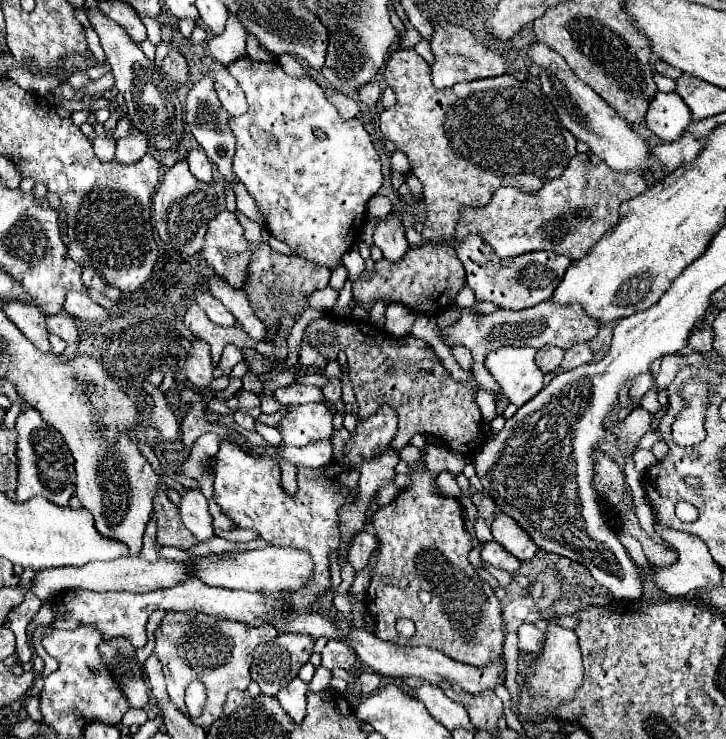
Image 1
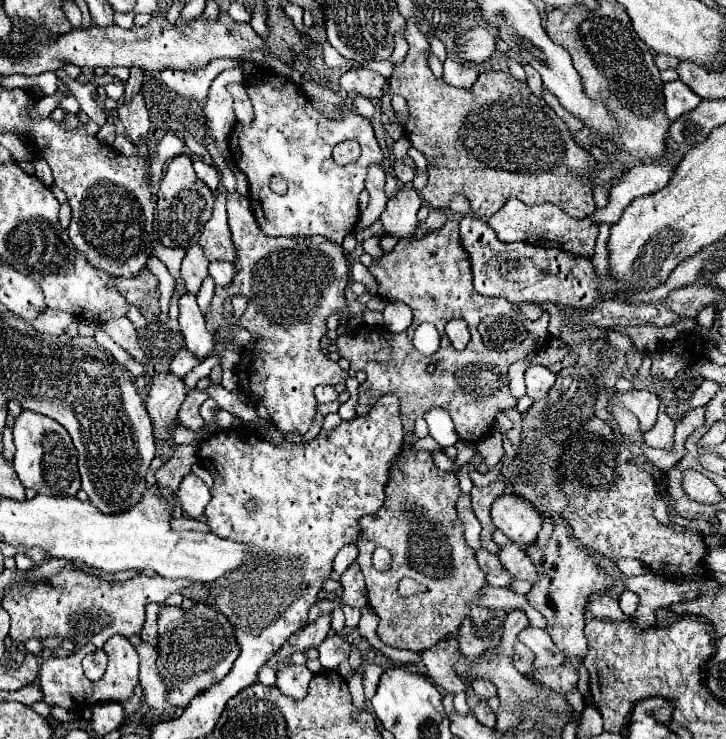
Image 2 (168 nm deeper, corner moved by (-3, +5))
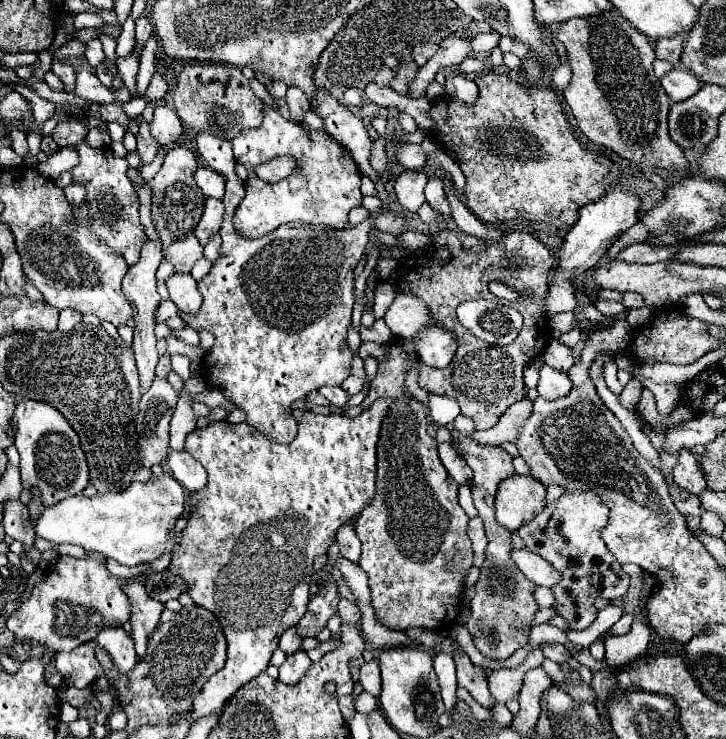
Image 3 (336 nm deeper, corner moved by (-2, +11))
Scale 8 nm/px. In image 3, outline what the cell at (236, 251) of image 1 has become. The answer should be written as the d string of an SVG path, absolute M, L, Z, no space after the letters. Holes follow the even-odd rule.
M208 198L206 200L206 206L204 206L204 214L198 222L198 226L194 228L194 236L206 244L208 238L220 230L220 224L222 224L222 216L224 216L224 206L220 200L214 200L214 198Z

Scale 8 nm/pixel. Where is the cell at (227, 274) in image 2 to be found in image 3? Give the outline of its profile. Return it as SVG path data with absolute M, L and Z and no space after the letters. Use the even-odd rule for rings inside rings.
M216 232L216 236L210 236L208 244L204 246L204 256L206 256L210 262L214 262L214 260L218 258L218 254L220 254L220 234Z

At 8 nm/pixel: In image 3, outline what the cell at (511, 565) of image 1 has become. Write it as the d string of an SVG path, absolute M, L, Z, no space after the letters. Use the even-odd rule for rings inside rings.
M514 550L512 560L522 570L522 574L538 586L552 588L554 584L558 584L558 580L562 580L558 570L550 562L542 560L542 556L538 556L530 550Z

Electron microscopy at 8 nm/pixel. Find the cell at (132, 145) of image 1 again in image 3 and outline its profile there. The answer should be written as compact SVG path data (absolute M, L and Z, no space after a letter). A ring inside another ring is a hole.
M132 52L126 58L116 58L116 66L118 66L120 78L126 84L126 88L130 92L134 92L134 88L136 88L136 74L138 74L138 54Z

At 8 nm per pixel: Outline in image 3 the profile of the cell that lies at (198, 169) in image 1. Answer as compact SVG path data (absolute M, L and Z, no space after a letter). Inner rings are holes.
M198 166L194 178L196 178L198 188L204 192L204 196L218 198L218 200L224 196L224 176L220 176L218 172L214 172L212 168Z

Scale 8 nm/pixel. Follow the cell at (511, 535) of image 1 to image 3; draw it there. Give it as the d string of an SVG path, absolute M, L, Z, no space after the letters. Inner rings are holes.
M508 476L496 492L496 520L516 532L546 506L546 486L532 476Z

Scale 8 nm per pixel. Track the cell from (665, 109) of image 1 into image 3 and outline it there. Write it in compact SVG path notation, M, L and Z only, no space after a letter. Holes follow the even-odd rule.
M674 66L662 76L660 82L672 102L682 102L700 90L700 80L692 72L686 72L682 66Z

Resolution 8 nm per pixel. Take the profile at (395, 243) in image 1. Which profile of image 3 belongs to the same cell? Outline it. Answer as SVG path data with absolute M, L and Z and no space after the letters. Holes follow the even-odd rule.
M404 170L396 180L396 198L402 208L416 212L424 202L424 186L428 182L428 174L422 170Z

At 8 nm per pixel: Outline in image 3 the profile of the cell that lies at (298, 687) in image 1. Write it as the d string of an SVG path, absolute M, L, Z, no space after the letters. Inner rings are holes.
M298 650L290 656L286 656L286 662L280 666L280 680L284 684L296 684L300 682L300 678L306 674L306 670L310 668L310 658L304 650Z

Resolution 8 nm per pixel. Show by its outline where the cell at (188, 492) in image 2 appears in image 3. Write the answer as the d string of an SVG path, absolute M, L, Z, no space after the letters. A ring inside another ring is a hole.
M186 450L170 452L168 468L170 468L172 476L188 492L198 492L198 490L202 490L206 486L206 470L204 470L204 466L196 458L192 458Z

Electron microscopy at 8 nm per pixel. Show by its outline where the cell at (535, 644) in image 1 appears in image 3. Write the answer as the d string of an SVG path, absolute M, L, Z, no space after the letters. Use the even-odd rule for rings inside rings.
M544 644L544 656L558 664L564 664L564 662L568 662L570 652L562 644Z

